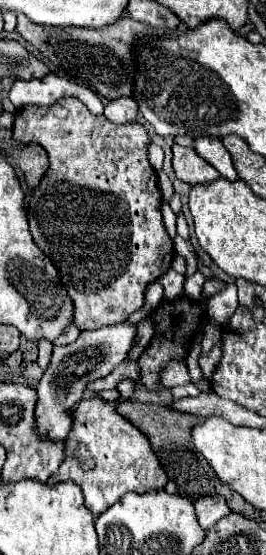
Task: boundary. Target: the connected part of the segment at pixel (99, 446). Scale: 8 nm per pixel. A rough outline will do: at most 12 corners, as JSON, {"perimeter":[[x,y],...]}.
{"perimeter":[[82,399],[48,485],[80,485],[94,517],[168,483],[116,401]]}

